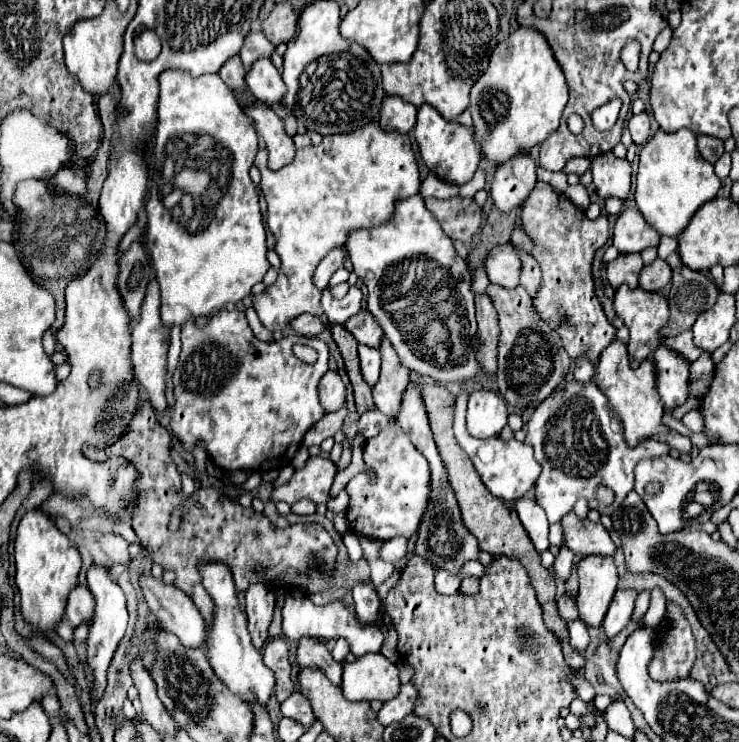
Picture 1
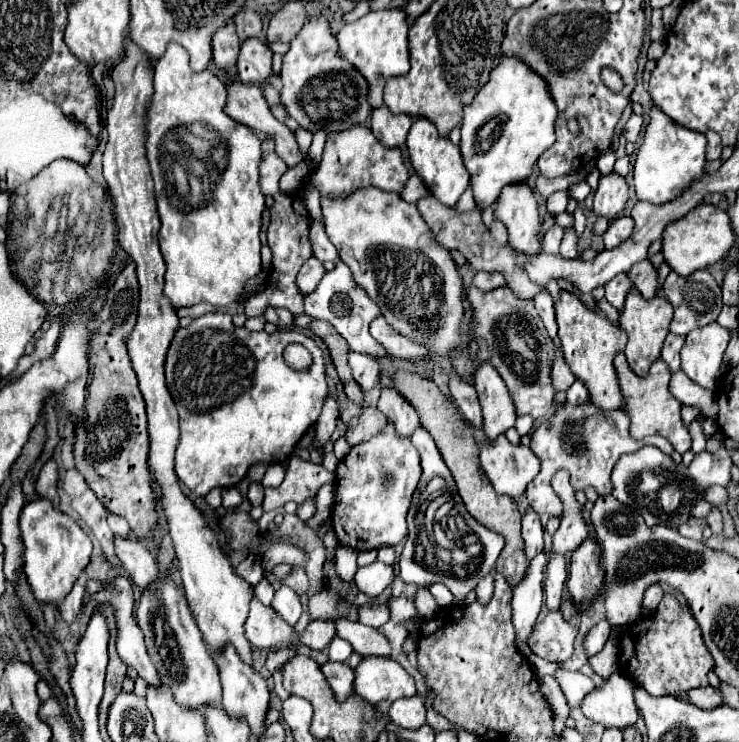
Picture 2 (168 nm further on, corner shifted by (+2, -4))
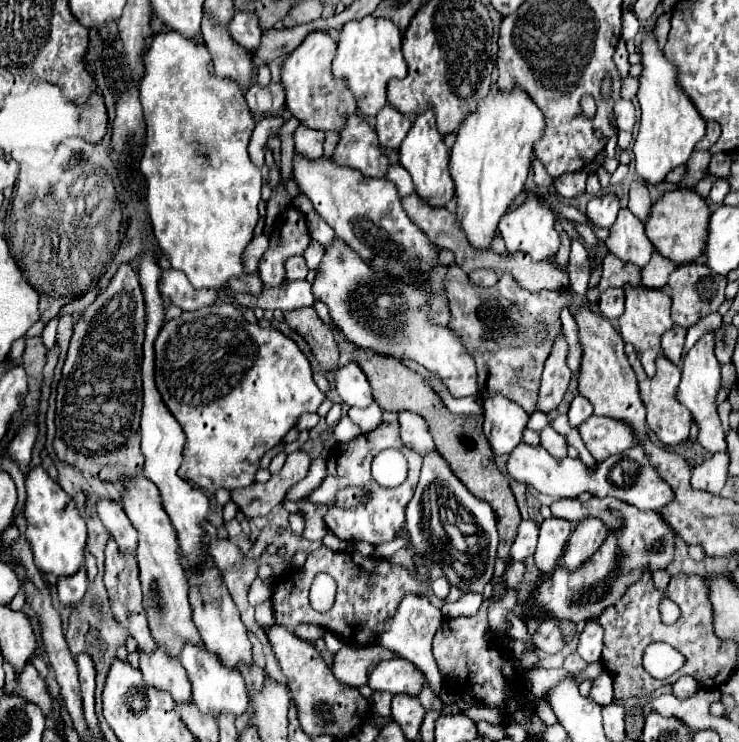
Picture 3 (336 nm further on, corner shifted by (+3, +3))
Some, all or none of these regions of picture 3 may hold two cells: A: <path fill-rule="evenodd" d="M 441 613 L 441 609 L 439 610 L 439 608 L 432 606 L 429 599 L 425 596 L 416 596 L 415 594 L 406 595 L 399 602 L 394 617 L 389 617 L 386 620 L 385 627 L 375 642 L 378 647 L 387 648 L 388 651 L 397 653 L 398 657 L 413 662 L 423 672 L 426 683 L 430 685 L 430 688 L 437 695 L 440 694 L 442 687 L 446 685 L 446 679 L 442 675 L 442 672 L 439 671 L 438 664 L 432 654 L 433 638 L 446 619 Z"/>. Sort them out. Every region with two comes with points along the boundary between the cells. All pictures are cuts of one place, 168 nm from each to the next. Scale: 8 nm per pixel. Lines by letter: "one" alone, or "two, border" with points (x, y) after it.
A: one

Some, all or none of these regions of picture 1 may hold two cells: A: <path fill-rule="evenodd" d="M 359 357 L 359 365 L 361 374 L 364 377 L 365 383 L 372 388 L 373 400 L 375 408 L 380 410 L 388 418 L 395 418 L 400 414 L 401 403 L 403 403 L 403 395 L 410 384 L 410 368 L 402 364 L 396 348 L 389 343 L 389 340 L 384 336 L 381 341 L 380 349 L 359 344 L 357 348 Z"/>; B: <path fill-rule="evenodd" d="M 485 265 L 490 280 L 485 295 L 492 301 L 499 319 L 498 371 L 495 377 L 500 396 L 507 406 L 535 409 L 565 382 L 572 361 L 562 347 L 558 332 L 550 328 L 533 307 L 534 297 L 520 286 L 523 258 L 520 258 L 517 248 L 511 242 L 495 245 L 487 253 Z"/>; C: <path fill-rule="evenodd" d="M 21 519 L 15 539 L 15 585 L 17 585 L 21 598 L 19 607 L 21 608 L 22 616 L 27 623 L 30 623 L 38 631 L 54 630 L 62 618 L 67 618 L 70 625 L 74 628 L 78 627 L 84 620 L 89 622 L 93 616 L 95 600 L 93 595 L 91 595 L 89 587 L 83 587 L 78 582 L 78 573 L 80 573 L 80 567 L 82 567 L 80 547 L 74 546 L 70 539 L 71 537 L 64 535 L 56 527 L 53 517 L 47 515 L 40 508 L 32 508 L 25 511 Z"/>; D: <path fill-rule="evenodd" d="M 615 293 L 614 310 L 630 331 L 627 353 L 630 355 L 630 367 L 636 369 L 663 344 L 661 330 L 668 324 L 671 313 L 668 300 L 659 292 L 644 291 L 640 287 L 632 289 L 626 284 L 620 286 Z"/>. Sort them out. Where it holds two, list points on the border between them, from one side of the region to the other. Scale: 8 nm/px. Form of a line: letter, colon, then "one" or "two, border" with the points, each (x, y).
A: two, border (379, 349), (382, 361), (379, 377), (373, 388)
B: two, border (490, 284), (500, 284), (508, 288), (519, 286)
C: two, border (78, 585), (67, 595), (64, 610), (65, 617)
D: one

